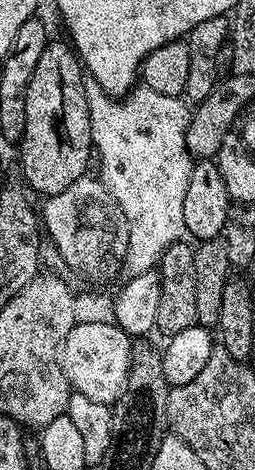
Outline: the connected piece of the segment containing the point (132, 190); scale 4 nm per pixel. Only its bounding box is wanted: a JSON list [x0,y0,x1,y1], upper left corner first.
[85,79,195,277]

